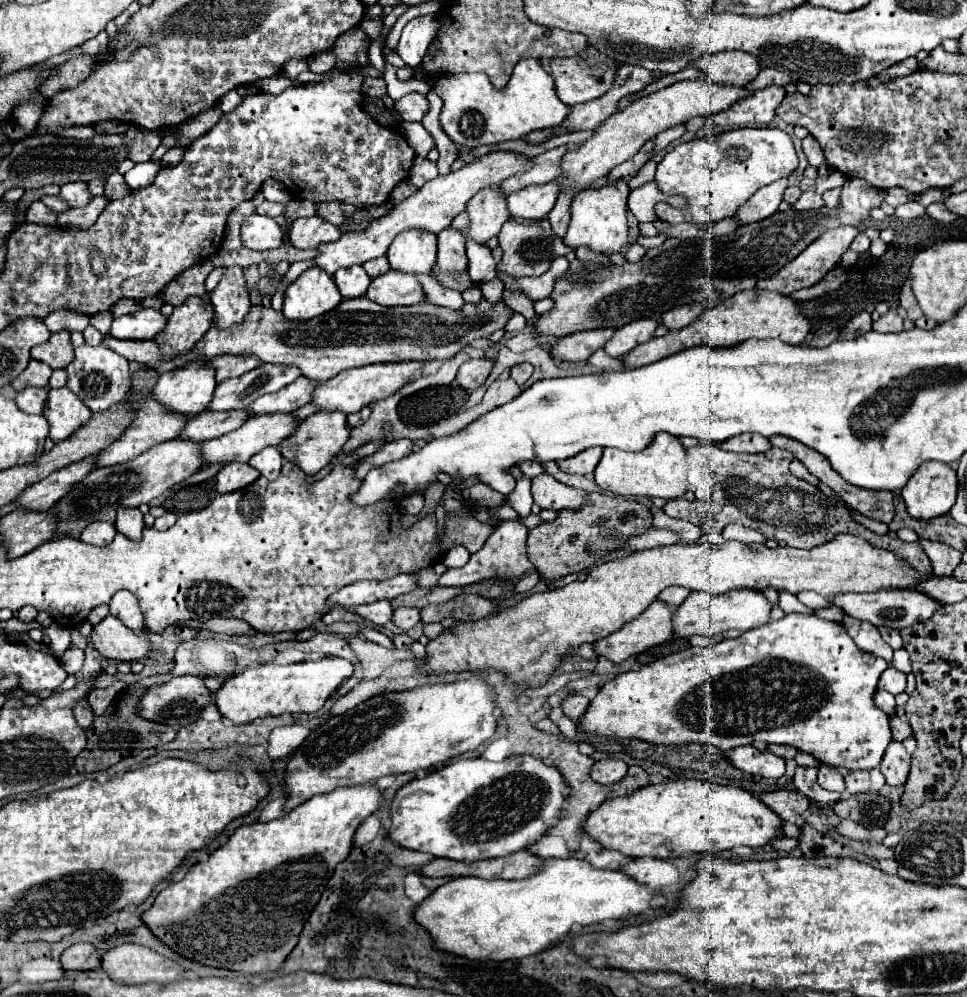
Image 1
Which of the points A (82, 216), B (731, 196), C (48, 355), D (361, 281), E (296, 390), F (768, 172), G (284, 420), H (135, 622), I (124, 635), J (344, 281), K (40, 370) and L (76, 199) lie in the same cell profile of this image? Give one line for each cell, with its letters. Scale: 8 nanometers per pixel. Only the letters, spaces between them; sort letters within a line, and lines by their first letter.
A
B F
C
D J
E
G
H
I
K
L

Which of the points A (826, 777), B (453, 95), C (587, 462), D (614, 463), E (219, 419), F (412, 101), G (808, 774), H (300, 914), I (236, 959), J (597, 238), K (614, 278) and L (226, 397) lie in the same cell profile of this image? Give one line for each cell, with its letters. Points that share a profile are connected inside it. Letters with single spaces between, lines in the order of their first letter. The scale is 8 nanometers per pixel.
A
B
C
D
E
F
G
H I
J
K
L

